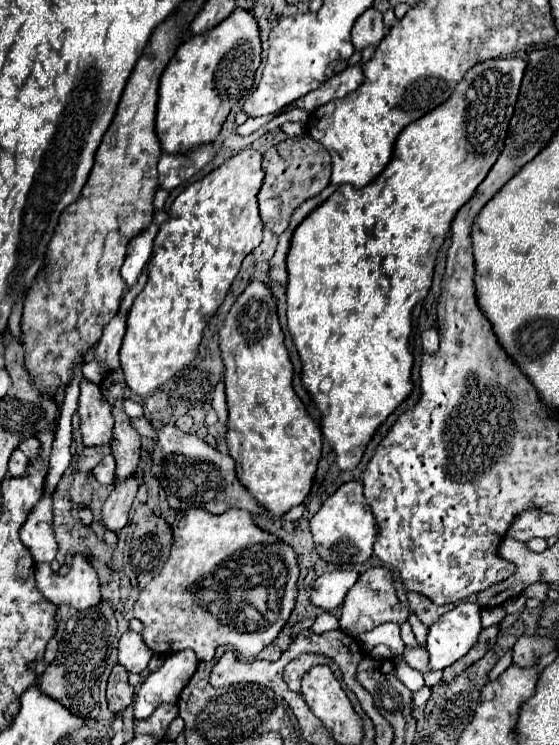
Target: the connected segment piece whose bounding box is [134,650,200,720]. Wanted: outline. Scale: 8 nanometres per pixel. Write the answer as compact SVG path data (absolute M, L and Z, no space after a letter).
M180 650L166 658L164 664L140 684L134 700L134 718L148 718L160 704L176 702L184 684L188 684L196 672L198 662L194 650Z

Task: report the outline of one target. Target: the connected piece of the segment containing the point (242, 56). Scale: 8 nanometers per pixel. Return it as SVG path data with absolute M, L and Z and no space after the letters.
M236 8L216 28L182 42L160 78L156 132L162 150L182 154L194 146L214 142L232 106L248 94L260 62L260 28L248 10Z

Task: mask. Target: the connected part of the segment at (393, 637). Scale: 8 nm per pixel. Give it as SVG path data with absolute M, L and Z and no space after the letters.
M380 624L376 630L364 632L358 638L360 638L362 648L366 652L370 652L376 644L386 644L392 650L392 654L394 654L396 660L398 660L398 656L404 650L404 642L400 638L400 626L398 624Z

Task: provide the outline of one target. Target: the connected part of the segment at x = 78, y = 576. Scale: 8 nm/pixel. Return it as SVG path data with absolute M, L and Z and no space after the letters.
M82 554L73 555L71 570L65 576L52 571L48 563L37 564L35 568L37 588L52 604L68 604L76 610L100 604L98 574Z

